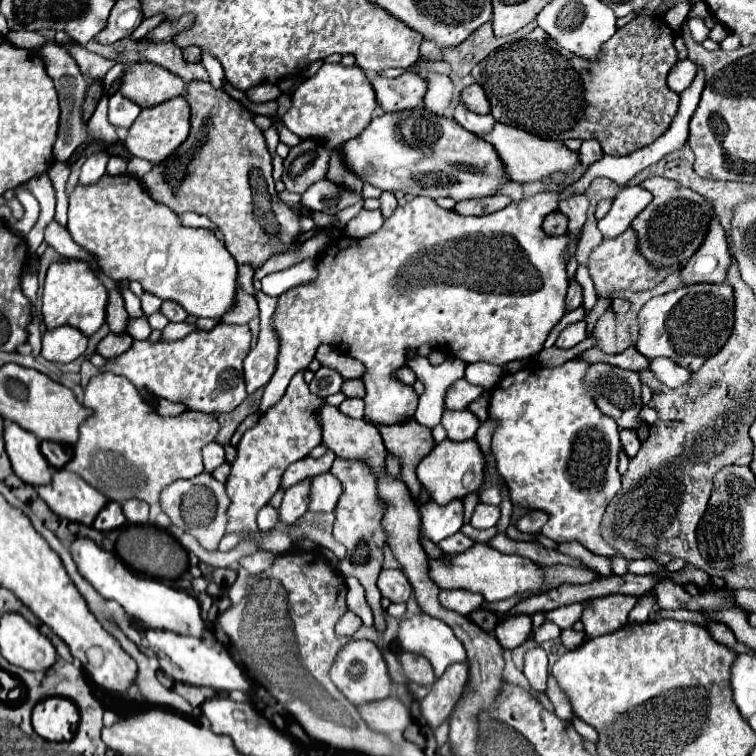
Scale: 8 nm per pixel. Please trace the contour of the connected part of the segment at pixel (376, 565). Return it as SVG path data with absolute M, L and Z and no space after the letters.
M336 459L330 473L340 479L342 483L342 495L340 501L334 509L336 513L336 523L334 523L334 539L346 545L348 557L346 561L340 561L338 569L346 577L356 577L360 585L366 589L366 601L372 607L374 613L374 625L376 629L384 629L384 617L382 617L382 607L380 607L380 591L376 587L376 579L382 571L382 547L386 543L386 535L380 527L382 519L382 503L378 497L378 485L376 477L370 473L370 467L362 461L346 461L346 459Z

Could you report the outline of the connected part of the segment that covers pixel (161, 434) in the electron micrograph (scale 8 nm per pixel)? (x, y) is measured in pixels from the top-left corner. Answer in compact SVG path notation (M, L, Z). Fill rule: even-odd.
M98 373L90 379L86 385L84 395L84 407L92 409L92 415L80 425L80 437L74 447L74 457L66 465L72 473L80 475L86 483L96 487L102 495L106 495L110 501L126 501L126 499L142 499L146 503L156 503L160 491L174 483L176 479L190 479L194 475L200 475L204 471L200 449L214 441L220 425L212 415L200 413L200 411L186 411L178 417L162 417L156 413L152 405L148 405L138 389L122 375L114 373Z

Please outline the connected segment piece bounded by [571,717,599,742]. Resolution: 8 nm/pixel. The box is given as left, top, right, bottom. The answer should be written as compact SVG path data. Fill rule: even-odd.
M574 717L572 720L572 725L575 730L582 736L583 739L589 740L592 742L598 741L598 733L597 731L581 719Z

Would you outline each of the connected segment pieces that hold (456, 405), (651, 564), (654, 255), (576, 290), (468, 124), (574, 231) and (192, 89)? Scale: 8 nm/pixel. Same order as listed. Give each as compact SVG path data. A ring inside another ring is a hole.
M466 379L456 381L446 395L446 409L466 409L470 401L474 401L476 397L482 395L482 387L478 385L470 385Z
M642 559L642 561L630 561L628 563L628 571L636 573L636 575L650 575L650 573L658 571L658 567L662 567L662 565L654 559Z
M664 177L644 179L642 187L654 195L652 203L632 221L632 227L638 231L642 255L650 259L656 267L668 267L674 263L686 265L692 253L700 247L704 235L708 233L708 223L712 219L712 203L696 191L686 189L680 183L674 183L672 179Z
M572 279L566 295L566 311L574 311L582 305L582 287Z
M462 103L456 107L456 113L454 113L454 119L468 131L476 133L476 135L488 135L492 129L494 129L494 119L492 115L476 115L472 111L468 111Z
M574 195L574 197L562 199L560 201L560 211L562 211L562 215L568 217L568 233L566 233L566 237L570 239L570 243L568 243L568 249L566 249L566 255L564 255L564 261L568 263L576 253L576 239L578 239L580 229L584 227L584 221L586 221L588 199L584 195Z
M208 81L186 83L186 101L192 107L190 135L172 157L160 165L154 165L154 169L142 177L146 191L172 211L194 211L206 215L222 231L226 249L238 261L238 265L250 263L256 269L264 265L268 257L294 249L292 241L300 233L298 215L292 213L284 201L280 201L280 195L274 189L272 157L262 131L252 121L252 115L228 93L214 89Z

